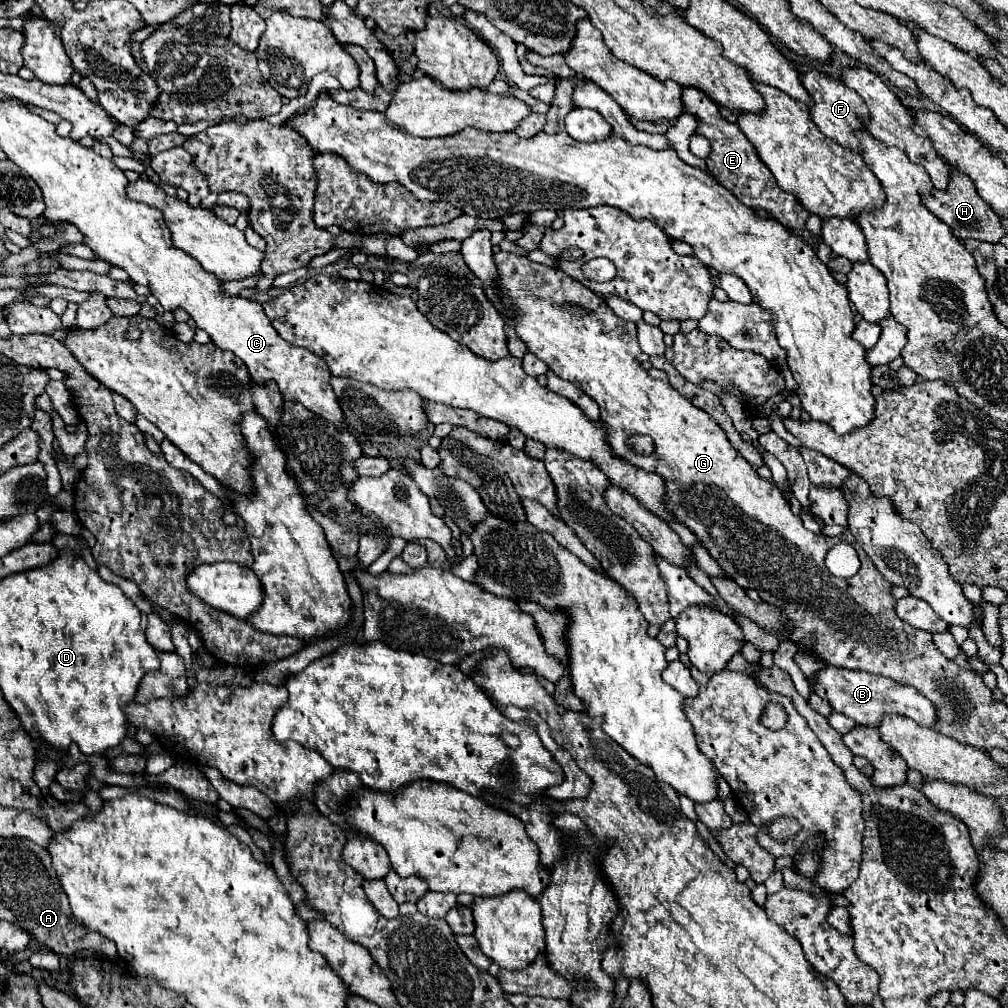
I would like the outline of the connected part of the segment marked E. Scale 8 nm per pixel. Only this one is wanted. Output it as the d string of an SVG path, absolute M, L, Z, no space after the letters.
M683 88L683 110L697 118L699 126L695 132L703 134L711 142L711 156L707 160L707 166L719 184L731 190L745 206L765 208L767 212L773 214L777 222L781 222L787 228L797 230L805 226L809 212L799 204L799 198L791 196L789 192L783 192L775 184L775 176L771 176L771 170L757 156L753 144L745 138L745 134L739 130L736 123L727 122L719 114L719 106L713 104L709 96L703 96L703 92L699 92L697 88Z

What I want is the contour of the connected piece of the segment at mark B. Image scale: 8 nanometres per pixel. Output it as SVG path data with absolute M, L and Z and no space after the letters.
M825 666L819 674L815 674L815 692L821 698L827 698L835 712L841 712L849 718L853 718L861 726L873 726L877 728L887 714L895 716L907 716L915 720L919 726L933 728L937 720L937 708L929 704L929 700L915 688L897 684L895 680L889 680L885 676L861 672L861 670L847 670L837 666Z

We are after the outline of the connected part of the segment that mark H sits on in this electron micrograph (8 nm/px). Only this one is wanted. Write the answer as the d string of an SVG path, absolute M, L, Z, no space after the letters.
M949 164L949 172L951 172L951 180L949 180L949 186L947 190L943 192L937 192L937 188L933 188L931 194L927 196L921 196L923 204L939 218L943 220L955 234L955 238L975 238L975 240L981 240L981 242L1001 242L1001 238L1005 236L1005 230L1003 230L1003 224L1001 224L1001 218L993 212L993 208L977 194L975 186L973 186L973 180L959 172L959 168L953 168Z

